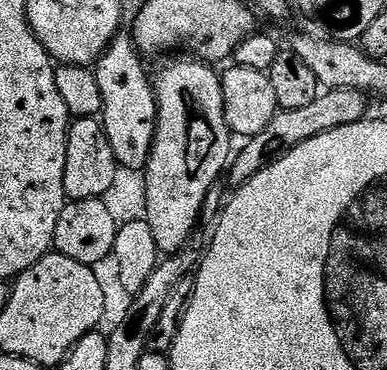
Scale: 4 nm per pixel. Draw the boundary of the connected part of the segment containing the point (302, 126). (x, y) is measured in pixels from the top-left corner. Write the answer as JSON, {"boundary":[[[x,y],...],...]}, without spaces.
{"boundary":[[[327,90],[318,96],[309,106],[301,106],[297,110],[281,110],[261,130],[259,136],[250,137],[243,149],[234,153],[229,164],[229,176],[231,172],[232,185],[248,184],[260,170],[267,167],[272,160],[280,157],[285,152],[291,151],[299,144],[309,142],[309,138],[317,138],[334,128],[356,124],[364,119],[367,112],[368,97],[357,90]]]}

